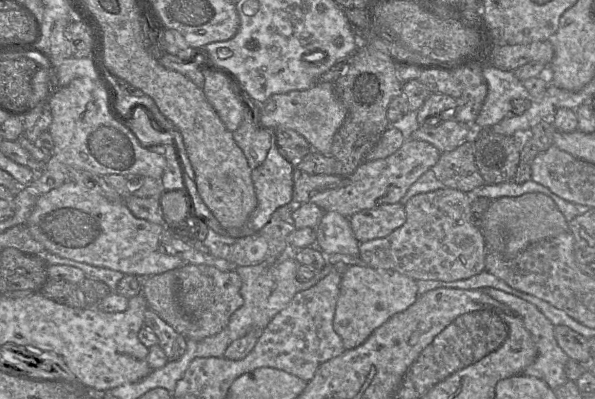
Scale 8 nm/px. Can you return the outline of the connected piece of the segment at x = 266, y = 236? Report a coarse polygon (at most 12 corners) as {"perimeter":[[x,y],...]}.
{"perimeter":[[274,212],[245,237],[208,226],[212,256],[237,266],[293,258],[287,237],[296,230]]}

